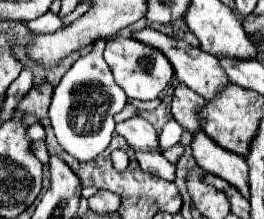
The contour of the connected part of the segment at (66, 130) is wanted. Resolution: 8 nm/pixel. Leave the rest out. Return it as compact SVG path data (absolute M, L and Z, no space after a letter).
M96 41L90 53L80 57L68 69L68 73L54 89L54 97L48 113L58 143L78 161L92 161L110 145L116 127L114 115L124 109L128 99L126 93L116 85L112 73L108 71L102 51L104 51L104 41Z

